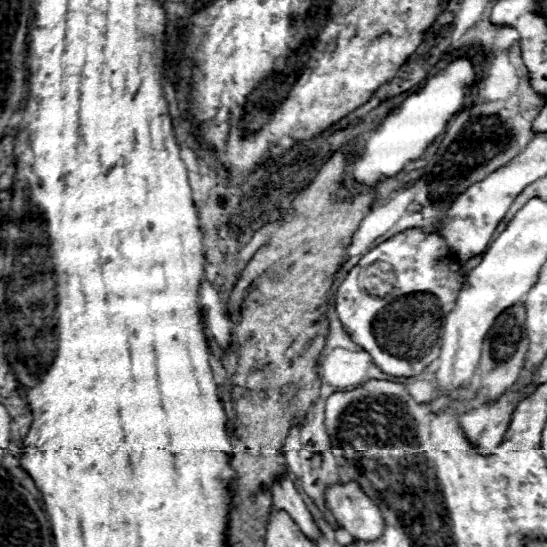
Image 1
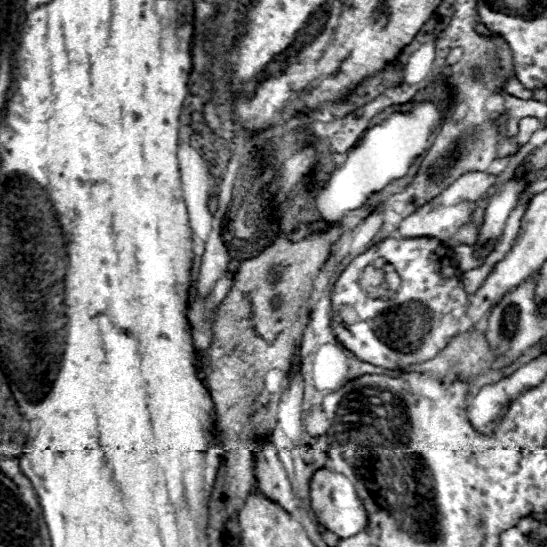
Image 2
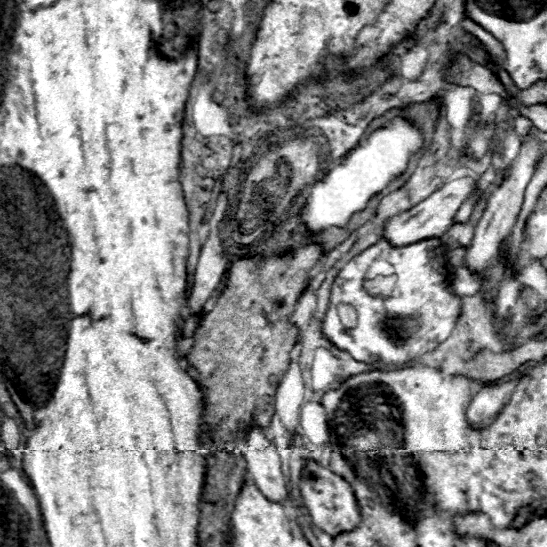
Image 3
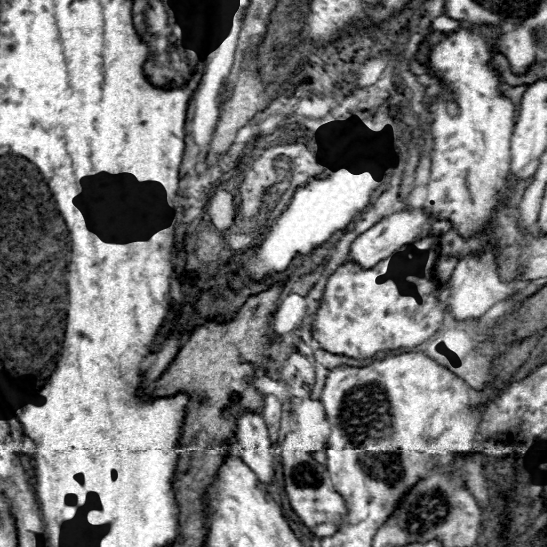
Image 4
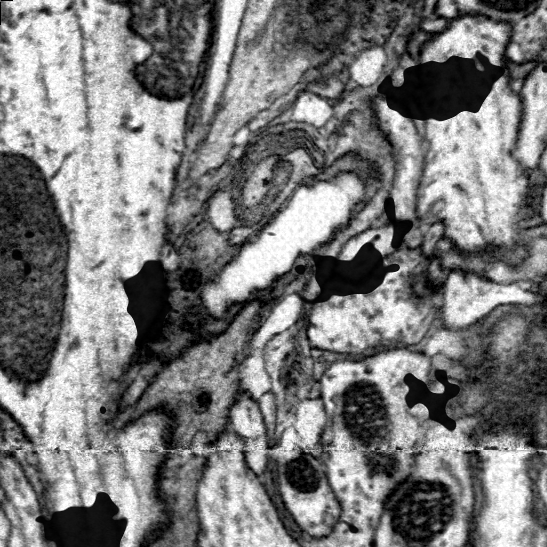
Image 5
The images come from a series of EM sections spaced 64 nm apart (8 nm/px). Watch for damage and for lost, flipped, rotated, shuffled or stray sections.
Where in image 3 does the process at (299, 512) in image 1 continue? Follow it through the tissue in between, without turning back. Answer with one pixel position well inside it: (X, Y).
(264, 462)

